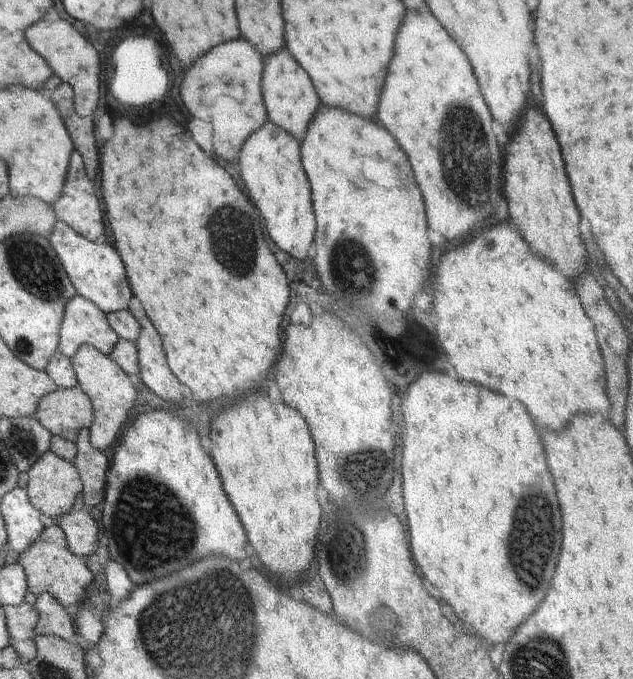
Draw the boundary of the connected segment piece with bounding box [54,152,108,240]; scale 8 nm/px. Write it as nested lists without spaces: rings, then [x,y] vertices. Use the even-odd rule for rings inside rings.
[[[74,152],[74,164],[69,170],[62,197],[54,203],[60,221],[73,226],[88,240],[100,240],[106,236],[106,222],[102,202],[98,198],[96,184],[90,180],[84,156]]]

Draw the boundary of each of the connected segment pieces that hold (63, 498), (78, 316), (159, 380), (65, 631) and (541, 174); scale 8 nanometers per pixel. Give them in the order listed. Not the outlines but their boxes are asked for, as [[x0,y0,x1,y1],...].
[[29,450,85,521],[61,293,121,359],[136,316,184,403],[34,593,81,643],[506,104,586,280]]

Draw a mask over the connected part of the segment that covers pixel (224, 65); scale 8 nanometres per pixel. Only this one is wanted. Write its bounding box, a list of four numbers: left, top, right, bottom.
[182,38,269,165]

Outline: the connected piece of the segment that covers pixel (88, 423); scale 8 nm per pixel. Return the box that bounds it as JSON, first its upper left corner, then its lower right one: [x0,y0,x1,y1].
[36,386,95,440]

